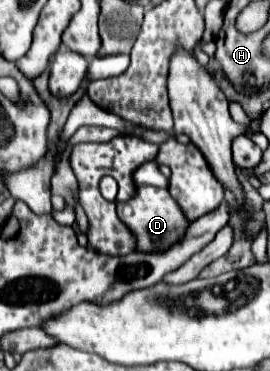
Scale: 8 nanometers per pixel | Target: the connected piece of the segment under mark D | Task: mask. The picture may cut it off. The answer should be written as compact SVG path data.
M140 186L138 194L132 200L120 204L120 220L124 220L124 224L128 224L128 228L132 228L132 232L136 234L136 240L138 240L136 250L140 252L160 252L170 248L184 236L190 224L182 216L178 204L166 192L166 188L156 190L154 186Z

